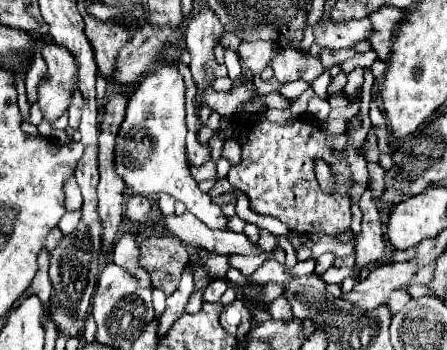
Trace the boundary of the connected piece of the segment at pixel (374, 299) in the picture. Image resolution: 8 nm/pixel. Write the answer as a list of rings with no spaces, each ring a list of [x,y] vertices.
[[[404,261],[404,263],[378,263],[364,281],[356,281],[354,289],[342,299],[352,301],[360,305],[362,309],[376,309],[384,303],[388,303],[390,295],[398,291],[400,287],[406,287],[414,275],[418,273],[418,263],[416,261]]]

